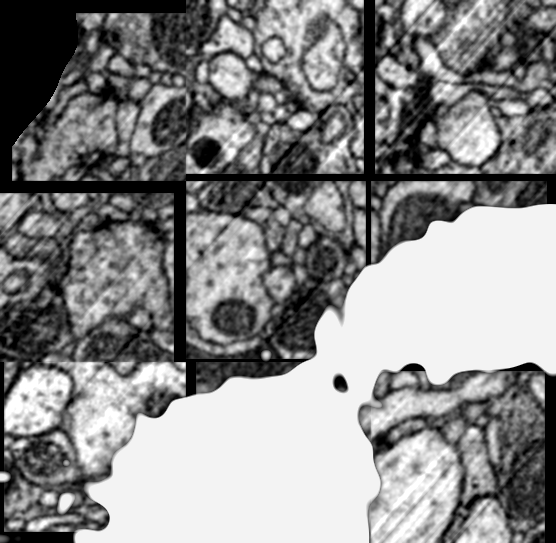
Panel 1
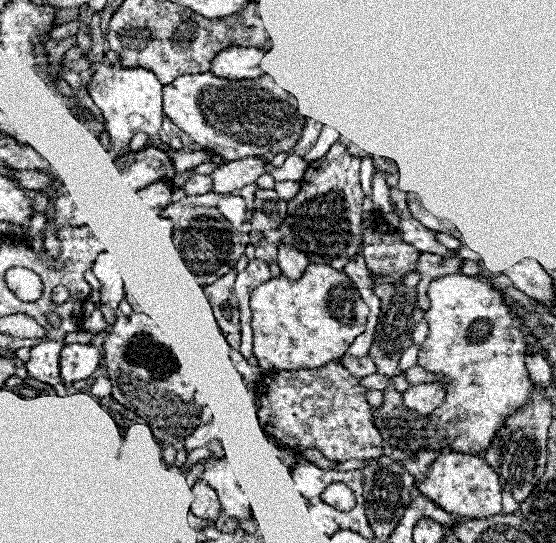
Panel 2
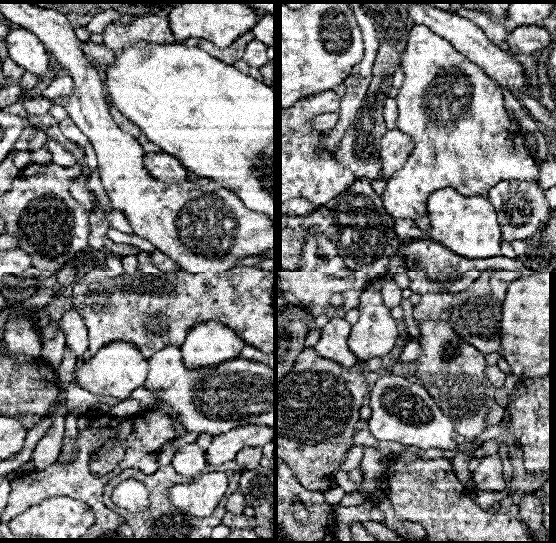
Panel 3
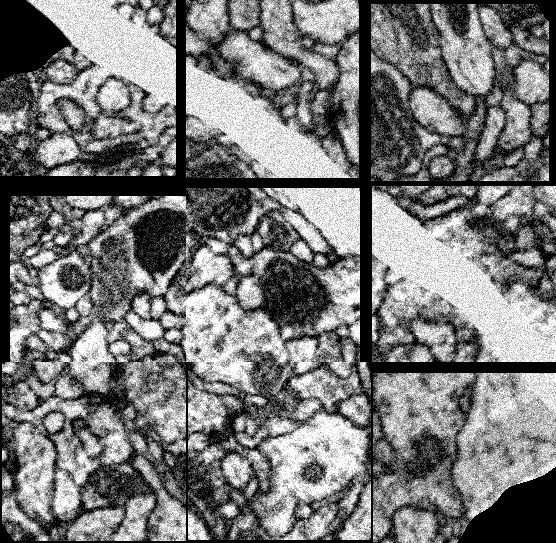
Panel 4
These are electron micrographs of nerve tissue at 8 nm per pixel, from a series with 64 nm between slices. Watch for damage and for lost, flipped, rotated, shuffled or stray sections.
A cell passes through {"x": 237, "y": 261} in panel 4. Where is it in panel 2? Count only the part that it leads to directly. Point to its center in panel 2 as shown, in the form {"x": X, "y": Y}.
{"x": 267, "y": 251}

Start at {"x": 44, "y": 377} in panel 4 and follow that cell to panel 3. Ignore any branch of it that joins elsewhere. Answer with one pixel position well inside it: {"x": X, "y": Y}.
{"x": 489, "y": 477}

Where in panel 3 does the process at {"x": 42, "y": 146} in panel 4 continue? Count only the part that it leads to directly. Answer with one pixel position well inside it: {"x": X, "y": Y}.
{"x": 334, "y": 345}

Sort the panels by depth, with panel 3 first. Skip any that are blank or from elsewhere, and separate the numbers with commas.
3, 1, 2, 4

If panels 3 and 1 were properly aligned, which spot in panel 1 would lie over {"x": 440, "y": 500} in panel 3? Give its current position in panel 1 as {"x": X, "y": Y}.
{"x": 78, "y": 140}

